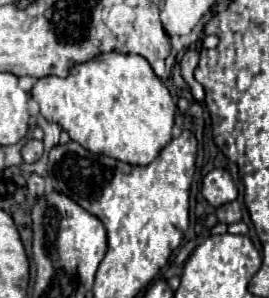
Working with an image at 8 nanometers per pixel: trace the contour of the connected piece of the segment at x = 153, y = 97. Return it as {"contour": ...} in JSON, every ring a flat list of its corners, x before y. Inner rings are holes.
{"contour":[[118,52,96,56,90,62,74,66,66,78,58,76,38,78,30,96,38,102,40,114,50,122,60,124,74,142,78,142,86,150,92,150,94,154,108,154,110,158,116,158,132,166,150,164,160,154,160,150,172,140,176,104,172,102,168,88,154,74,148,60,142,56]]}

